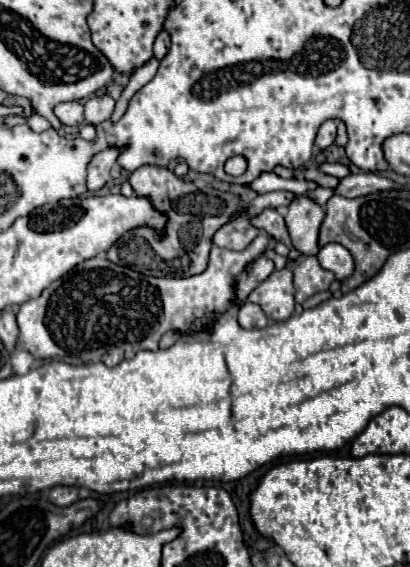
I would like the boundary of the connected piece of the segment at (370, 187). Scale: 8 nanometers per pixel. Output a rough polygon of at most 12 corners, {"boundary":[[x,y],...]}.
{"boundary":[[352,173],[340,181],[336,193],[362,197],[388,191],[394,181],[376,173]]}

